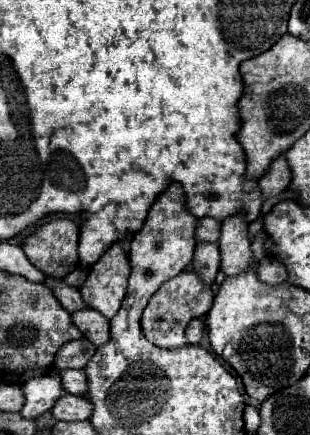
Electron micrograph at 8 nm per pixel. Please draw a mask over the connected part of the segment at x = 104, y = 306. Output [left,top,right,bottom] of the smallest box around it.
[79,242,129,318]

